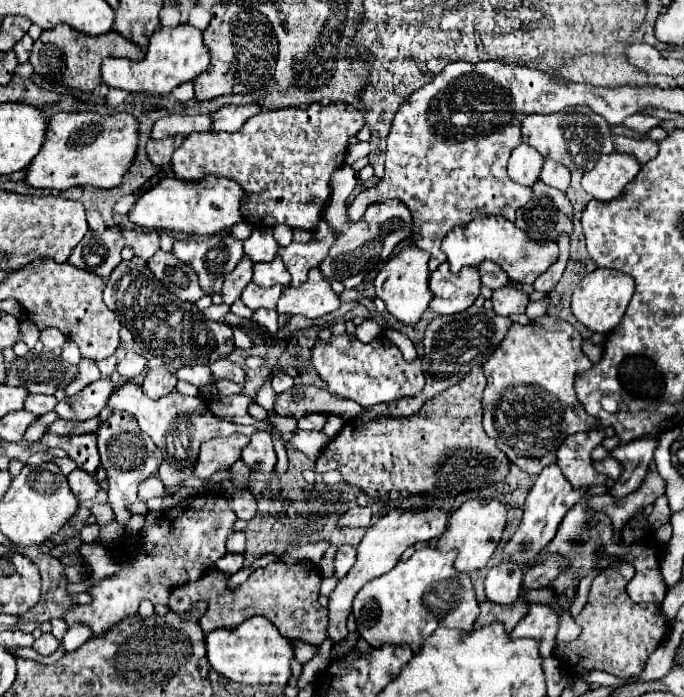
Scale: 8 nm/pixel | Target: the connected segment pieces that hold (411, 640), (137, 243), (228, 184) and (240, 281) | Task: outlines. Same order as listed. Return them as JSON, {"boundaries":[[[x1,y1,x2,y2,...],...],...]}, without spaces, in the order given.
{"boundaries":[[[437,548,415,550,409,560,399,560,393,570,377,580,371,580,357,592,353,600,353,614,357,630,371,646,383,644,411,646,417,654,425,640,439,628,457,628,463,634,477,630,477,600,471,578,453,568,457,552,439,552]],[[125,230,125,244,133,248,135,256,149,260,159,250,159,234,157,232,139,232,139,230]],[[203,176,201,180,165,178,155,188,139,196,133,210,129,212,129,220,143,228,161,228,209,236,223,228,231,228,243,220,241,200,245,198,247,198,245,190,235,180,229,178,221,176]],[[243,256,237,268,229,276,225,276,225,282,223,282,223,302,227,306,231,306,237,298,241,298,241,292,245,284,251,280,251,274,253,274,253,262,247,256]]]}

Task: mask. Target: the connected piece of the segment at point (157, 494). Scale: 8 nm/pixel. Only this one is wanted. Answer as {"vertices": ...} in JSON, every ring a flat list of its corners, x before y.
{"vertices":[[155,476,141,482,141,488,139,488,139,500,147,502,147,500,151,500,151,498,161,498,163,494,165,494,165,488,163,488,161,480,157,480]]}

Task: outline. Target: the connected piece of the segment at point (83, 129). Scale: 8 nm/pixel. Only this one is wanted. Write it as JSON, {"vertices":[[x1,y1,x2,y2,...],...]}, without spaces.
{"vertices":[[57,112,49,120,49,138,29,164,27,184,33,188,67,190,73,186,115,188,135,162,139,146,139,122,133,114]]}

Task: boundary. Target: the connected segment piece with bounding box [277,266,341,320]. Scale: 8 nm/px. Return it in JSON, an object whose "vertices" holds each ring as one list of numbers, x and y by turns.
{"vertices":[[315,266,309,270,305,284,293,288,287,286,279,298,279,314,301,314,305,318,321,318,339,308,339,296,331,290,329,282,321,274,321,268]]}

